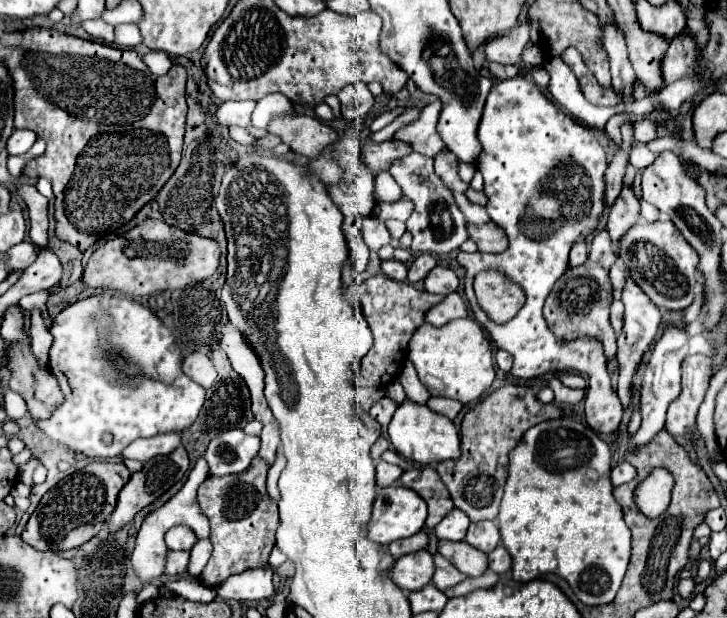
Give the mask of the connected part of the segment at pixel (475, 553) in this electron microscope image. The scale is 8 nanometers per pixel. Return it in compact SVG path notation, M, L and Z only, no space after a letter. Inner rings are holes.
M439 542L439 552L465 576L481 576L487 570L487 554L467 542Z

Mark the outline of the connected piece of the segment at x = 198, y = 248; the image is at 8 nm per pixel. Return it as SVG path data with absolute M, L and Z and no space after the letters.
M147 218L127 234L99 246L83 268L81 282L89 288L113 290L123 296L141 298L165 290L181 290L187 284L203 282L219 268L219 244L213 238L179 230L163 220Z

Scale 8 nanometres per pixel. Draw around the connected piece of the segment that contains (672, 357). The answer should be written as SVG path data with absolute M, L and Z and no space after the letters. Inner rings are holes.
M667 326L663 336L655 342L647 368L643 372L643 380L641 380L641 416L643 416L643 420L641 420L639 430L629 436L627 452L639 450L639 446L645 446L647 442L651 442L655 438L655 434L659 430L663 430L667 406L681 394L681 362L687 356L687 348L689 348L689 336L685 334L685 330L675 328L675 326Z

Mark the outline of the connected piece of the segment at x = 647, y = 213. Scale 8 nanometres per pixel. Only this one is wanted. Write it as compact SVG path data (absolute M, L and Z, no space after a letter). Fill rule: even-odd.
M641 197L639 198L639 204L641 206L642 214L642 217L640 217L640 219L642 219L642 221L646 220L648 222L655 222L660 219L660 212L653 205L645 202L645 200L643 200Z

